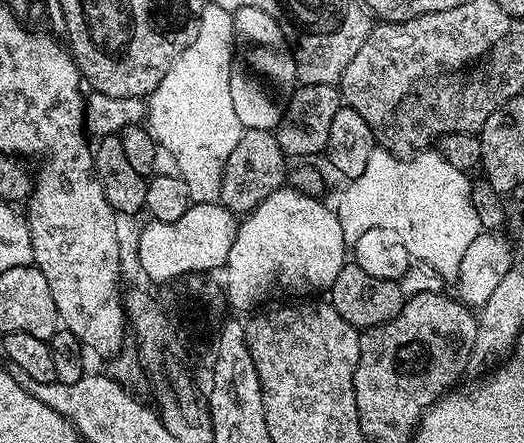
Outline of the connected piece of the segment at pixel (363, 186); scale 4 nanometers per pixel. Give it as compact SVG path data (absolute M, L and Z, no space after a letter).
M377 147L369 155L369 167L346 185L337 212L347 242L354 243L363 232L374 228L392 229L401 235L411 259L444 279L456 276L469 243L480 235L477 211L473 211L471 202L472 182L438 151L404 159Z

